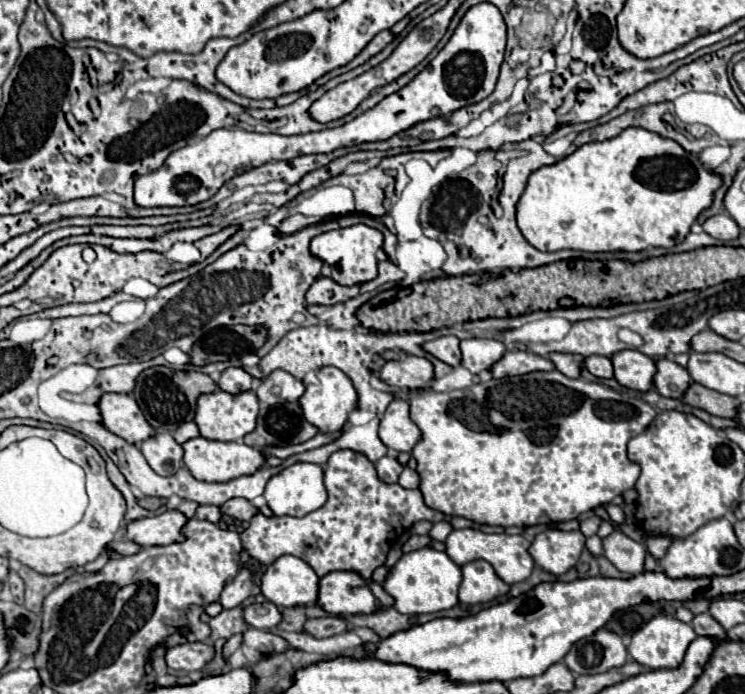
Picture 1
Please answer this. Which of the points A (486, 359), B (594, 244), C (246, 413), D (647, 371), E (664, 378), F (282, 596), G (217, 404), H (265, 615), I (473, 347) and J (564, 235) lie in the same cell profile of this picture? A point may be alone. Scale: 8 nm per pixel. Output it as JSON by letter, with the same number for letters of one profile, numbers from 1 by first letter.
{"A":1,"B":2,"C":3,"D":4,"E":5,"F":6,"G":3,"H":7,"I":1,"J":2}

